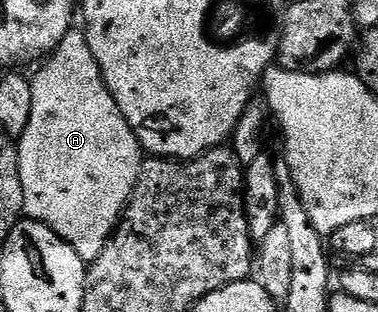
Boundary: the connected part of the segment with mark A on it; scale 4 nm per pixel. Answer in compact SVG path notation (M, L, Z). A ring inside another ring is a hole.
M72 30L65 36L58 47L45 57L44 63L41 65L35 76L32 76L30 85L32 86L32 118L28 118L28 130L24 130L22 136L17 137L18 145L18 169L20 170L20 182L24 186L24 206L23 213L29 219L40 222L44 226L48 226L55 232L61 240L68 242L68 246L72 248L87 262L92 262L104 250L104 246L109 242L114 234L114 229L118 227L118 221L126 207L130 203L130 195L134 192L134 184L138 181L138 173L140 171L140 145L137 135L130 123L122 117L122 111L116 106L116 102L112 98L112 94L108 90L108 86L102 77L100 66L96 62L96 58L92 54L92 50L86 41L86 33L82 30Z

